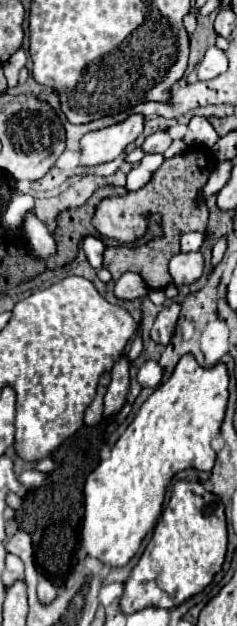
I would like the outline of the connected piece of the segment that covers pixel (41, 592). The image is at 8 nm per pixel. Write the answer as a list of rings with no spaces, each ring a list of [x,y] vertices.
[[[40,577],[38,581],[38,599],[42,603],[52,603],[56,599],[56,587],[46,577]]]

